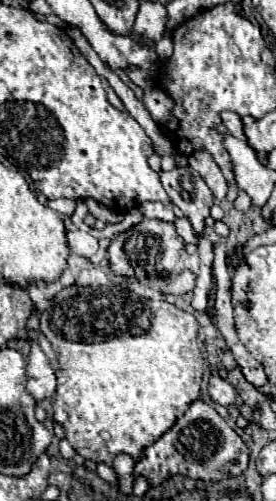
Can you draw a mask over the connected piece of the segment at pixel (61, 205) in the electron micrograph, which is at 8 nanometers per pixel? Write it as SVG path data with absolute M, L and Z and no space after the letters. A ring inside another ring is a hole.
M61 198L61 200L45 200L43 204L53 208L53 210L57 210L59 214L71 216L75 212L75 200L65 200L65 198Z

